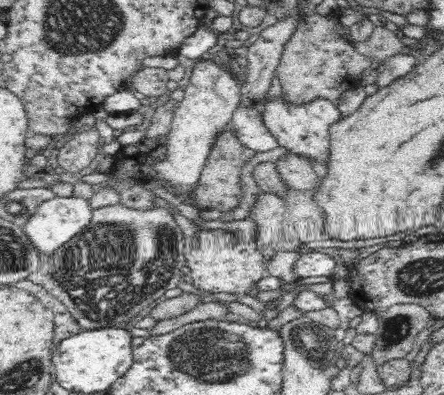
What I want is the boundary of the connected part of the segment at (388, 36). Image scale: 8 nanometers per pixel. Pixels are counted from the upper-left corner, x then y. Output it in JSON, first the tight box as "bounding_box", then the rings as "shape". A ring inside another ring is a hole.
{"bounding_box":[356,26,406,61],"shape":[[[376,26],[374,33],[370,35],[370,39],[364,43],[356,43],[356,48],[371,59],[375,57],[380,61],[384,61],[391,55],[406,49],[404,41],[384,26]]]}

